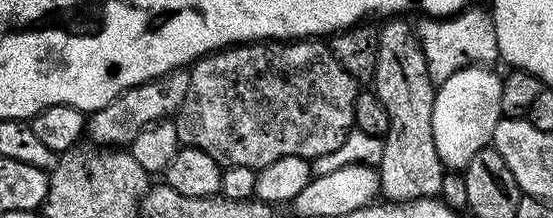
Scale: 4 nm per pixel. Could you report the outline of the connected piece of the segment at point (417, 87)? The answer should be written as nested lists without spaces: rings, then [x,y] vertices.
[[[393,17],[376,35],[378,56],[370,82],[378,100],[388,110],[390,128],[384,133],[378,161],[380,194],[388,200],[434,198],[444,186],[446,167],[434,148],[434,100],[437,83],[428,75],[426,56],[420,47],[413,23]]]

